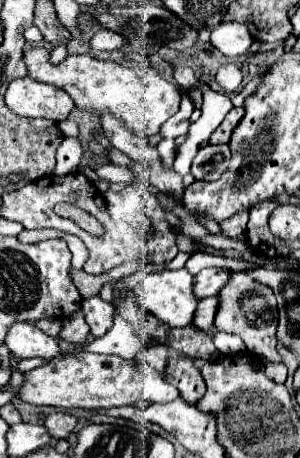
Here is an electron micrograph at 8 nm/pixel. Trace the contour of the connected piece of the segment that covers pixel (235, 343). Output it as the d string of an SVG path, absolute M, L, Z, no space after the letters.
M215 330L215 334L213 334L213 344L215 344L215 348L217 348L221 354L225 354L225 356L233 356L233 354L239 354L239 352L245 350L243 340L241 340L239 336L227 334L227 332L217 332L217 330Z

